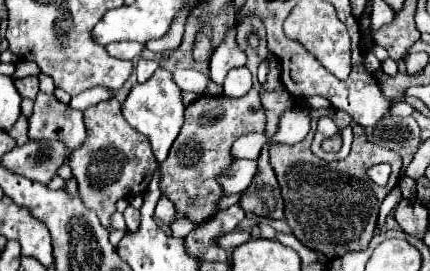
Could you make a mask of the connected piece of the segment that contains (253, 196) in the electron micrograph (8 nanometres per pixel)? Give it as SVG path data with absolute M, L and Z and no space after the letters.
M263 150L259 156L259 172L253 178L251 186L245 190L241 198L241 206L245 212L253 212L265 218L283 218L283 198L281 188L277 184L275 172L269 166L269 154Z

